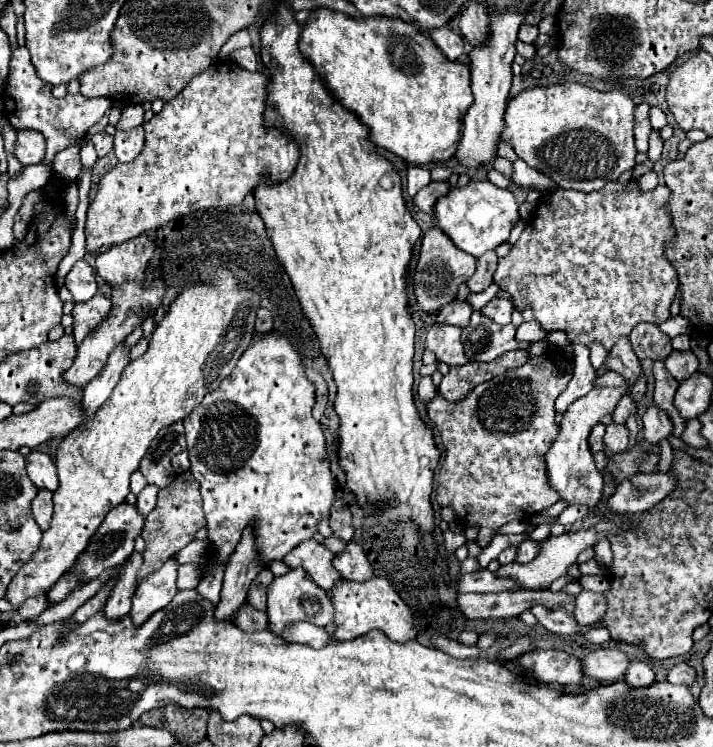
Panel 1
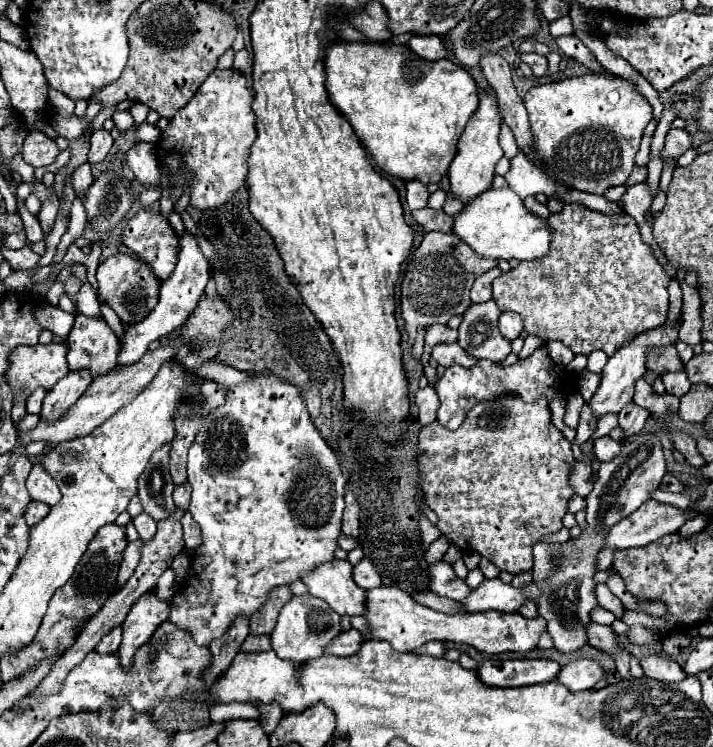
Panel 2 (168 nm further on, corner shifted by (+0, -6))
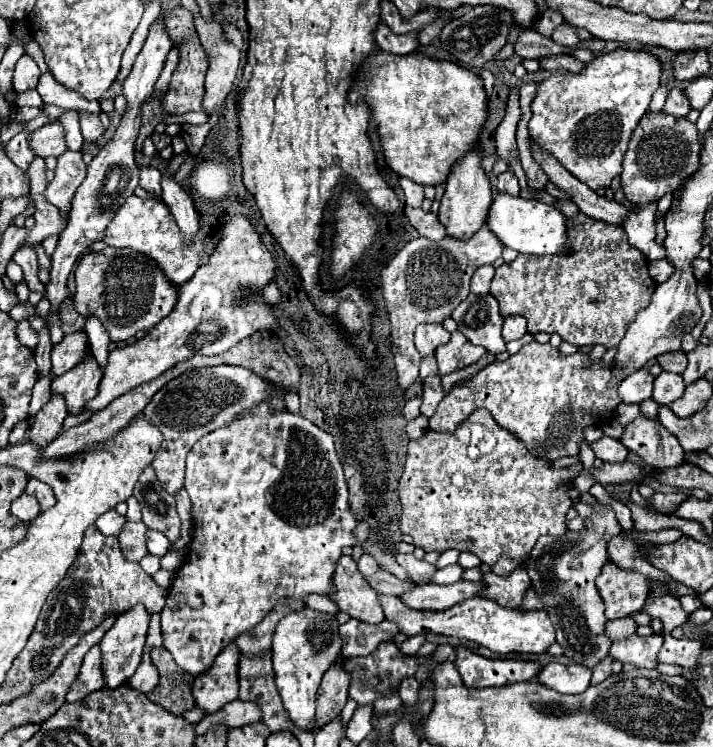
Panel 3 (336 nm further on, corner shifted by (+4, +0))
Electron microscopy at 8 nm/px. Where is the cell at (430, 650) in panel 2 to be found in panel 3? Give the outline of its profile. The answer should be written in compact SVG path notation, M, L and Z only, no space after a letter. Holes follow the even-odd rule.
M417 635L417 637L405 639L399 649L401 649L405 655L415 655L423 643L425 643L425 635Z

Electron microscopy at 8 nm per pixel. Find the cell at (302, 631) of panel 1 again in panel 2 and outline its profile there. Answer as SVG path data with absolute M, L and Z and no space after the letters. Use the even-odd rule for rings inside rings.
M357 629L341 631L337 635L337 639L333 639L333 643L329 643L325 653L327 655L355 655L359 651L361 643L363 643L363 637Z

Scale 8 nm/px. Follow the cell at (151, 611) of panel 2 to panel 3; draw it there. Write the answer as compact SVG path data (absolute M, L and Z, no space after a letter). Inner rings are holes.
M135 605L133 609L121 613L115 621L115 625L103 635L101 639L101 653L103 653L103 677L107 681L107 687L115 689L123 685L137 669L143 653L143 645L147 639L147 627L149 627L149 613L143 605Z

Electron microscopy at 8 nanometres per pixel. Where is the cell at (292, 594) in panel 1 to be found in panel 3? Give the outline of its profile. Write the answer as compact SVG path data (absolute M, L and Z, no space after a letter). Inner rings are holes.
M299 609L297 613L287 613L285 619L279 621L275 635L273 635L273 669L275 669L275 683L283 705L297 727L313 729L313 715L315 715L315 693L321 683L323 673L333 665L341 651L341 637L339 637L339 623L335 615Z

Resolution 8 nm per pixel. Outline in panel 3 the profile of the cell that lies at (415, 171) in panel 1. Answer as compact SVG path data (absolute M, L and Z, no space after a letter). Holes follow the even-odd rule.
M401 179L401 189L405 193L405 205L411 207L421 207L423 203L423 187L411 179Z

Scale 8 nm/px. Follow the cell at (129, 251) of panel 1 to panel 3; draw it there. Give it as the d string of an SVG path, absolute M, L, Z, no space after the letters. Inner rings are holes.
M107 247L97 253L93 251L83 255L75 271L75 281L75 309L83 317L97 315L115 343L135 337L139 331L157 325L165 315L171 313L177 299L177 287L165 279L157 263L131 249Z

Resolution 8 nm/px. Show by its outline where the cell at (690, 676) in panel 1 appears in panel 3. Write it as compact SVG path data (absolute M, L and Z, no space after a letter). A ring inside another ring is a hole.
M633 635L629 639L613 641L609 649L609 657L621 663L629 663L635 667L643 669L655 669L659 665L657 655L661 651L663 637L661 635L649 635L649 637L639 637Z

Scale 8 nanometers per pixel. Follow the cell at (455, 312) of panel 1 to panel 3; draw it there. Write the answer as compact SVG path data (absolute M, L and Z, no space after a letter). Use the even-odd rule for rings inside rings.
M429 323L417 325L415 347L423 357L427 357L427 355L433 355L439 345L447 343L449 337L451 337L451 333L443 325L429 325Z

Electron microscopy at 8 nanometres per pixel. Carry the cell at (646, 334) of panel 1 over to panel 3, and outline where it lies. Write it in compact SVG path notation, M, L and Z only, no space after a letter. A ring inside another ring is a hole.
M669 351L661 353L657 357L657 363L661 365L663 371L673 371L673 373L683 373L687 367L687 355L683 351Z

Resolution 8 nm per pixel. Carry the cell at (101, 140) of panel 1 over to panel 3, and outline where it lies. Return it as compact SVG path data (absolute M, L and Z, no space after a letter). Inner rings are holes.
M79 111L79 115L81 115L79 123L81 123L81 131L83 131L85 141L95 143L105 131L105 127L99 121L99 115L91 115L91 113L85 113L85 111Z

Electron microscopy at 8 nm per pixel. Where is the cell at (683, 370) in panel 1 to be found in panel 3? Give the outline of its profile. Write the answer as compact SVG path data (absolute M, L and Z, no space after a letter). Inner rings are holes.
M663 371L653 385L653 399L661 405L669 405L673 401L677 401L685 391L685 383L683 377L679 373L669 373Z

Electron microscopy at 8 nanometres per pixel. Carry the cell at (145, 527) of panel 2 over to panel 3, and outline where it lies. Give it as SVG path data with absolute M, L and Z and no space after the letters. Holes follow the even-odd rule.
M149 529L149 537L147 537L147 549L151 555L157 555L157 557L163 557L165 551L171 547L171 543L167 541L165 535L161 535L159 531L153 531Z

